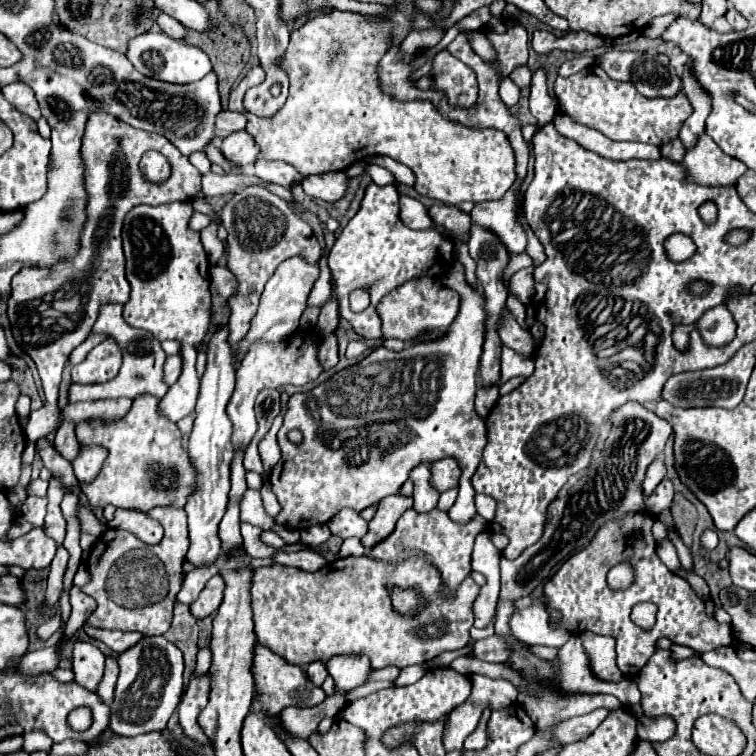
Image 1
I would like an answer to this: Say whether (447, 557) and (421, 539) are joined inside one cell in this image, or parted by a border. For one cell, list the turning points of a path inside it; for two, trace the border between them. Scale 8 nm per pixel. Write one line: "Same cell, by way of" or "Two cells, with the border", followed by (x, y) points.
Same cell, by way of (444, 558), (434, 553), (422, 547)

